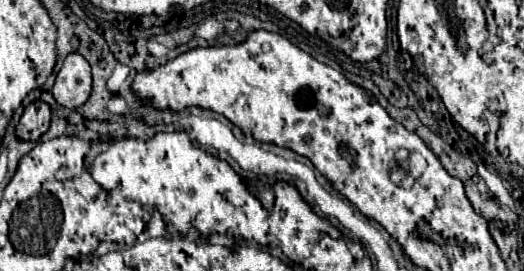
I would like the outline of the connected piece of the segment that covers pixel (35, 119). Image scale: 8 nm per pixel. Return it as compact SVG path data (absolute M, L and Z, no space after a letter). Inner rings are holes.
M34 101L30 103L18 125L16 125L16 135L24 141L38 141L40 135L44 135L50 127L50 117L52 117L52 111L50 111L50 105L44 103L44 101Z

